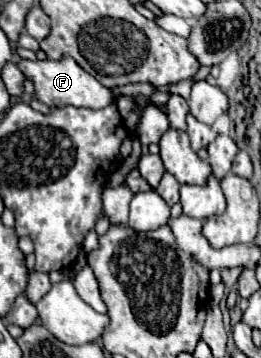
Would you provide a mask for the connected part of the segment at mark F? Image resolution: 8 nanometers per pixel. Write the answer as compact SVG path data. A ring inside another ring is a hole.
M64 55L58 61L54 61L54 59L44 59L44 61L20 59L18 69L34 83L34 99L38 99L40 103L54 107L54 109L60 109L66 105L104 109L106 105L110 105L112 101L116 101L120 97L118 93L102 87L102 83L98 83L92 75L88 75L70 55Z

